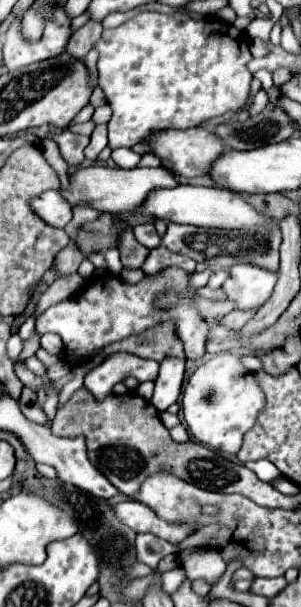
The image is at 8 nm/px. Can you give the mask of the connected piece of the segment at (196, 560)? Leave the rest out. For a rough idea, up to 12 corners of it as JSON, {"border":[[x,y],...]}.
{"border":[[185,549],[181,557],[187,579],[213,585],[225,571],[215,549]]}

